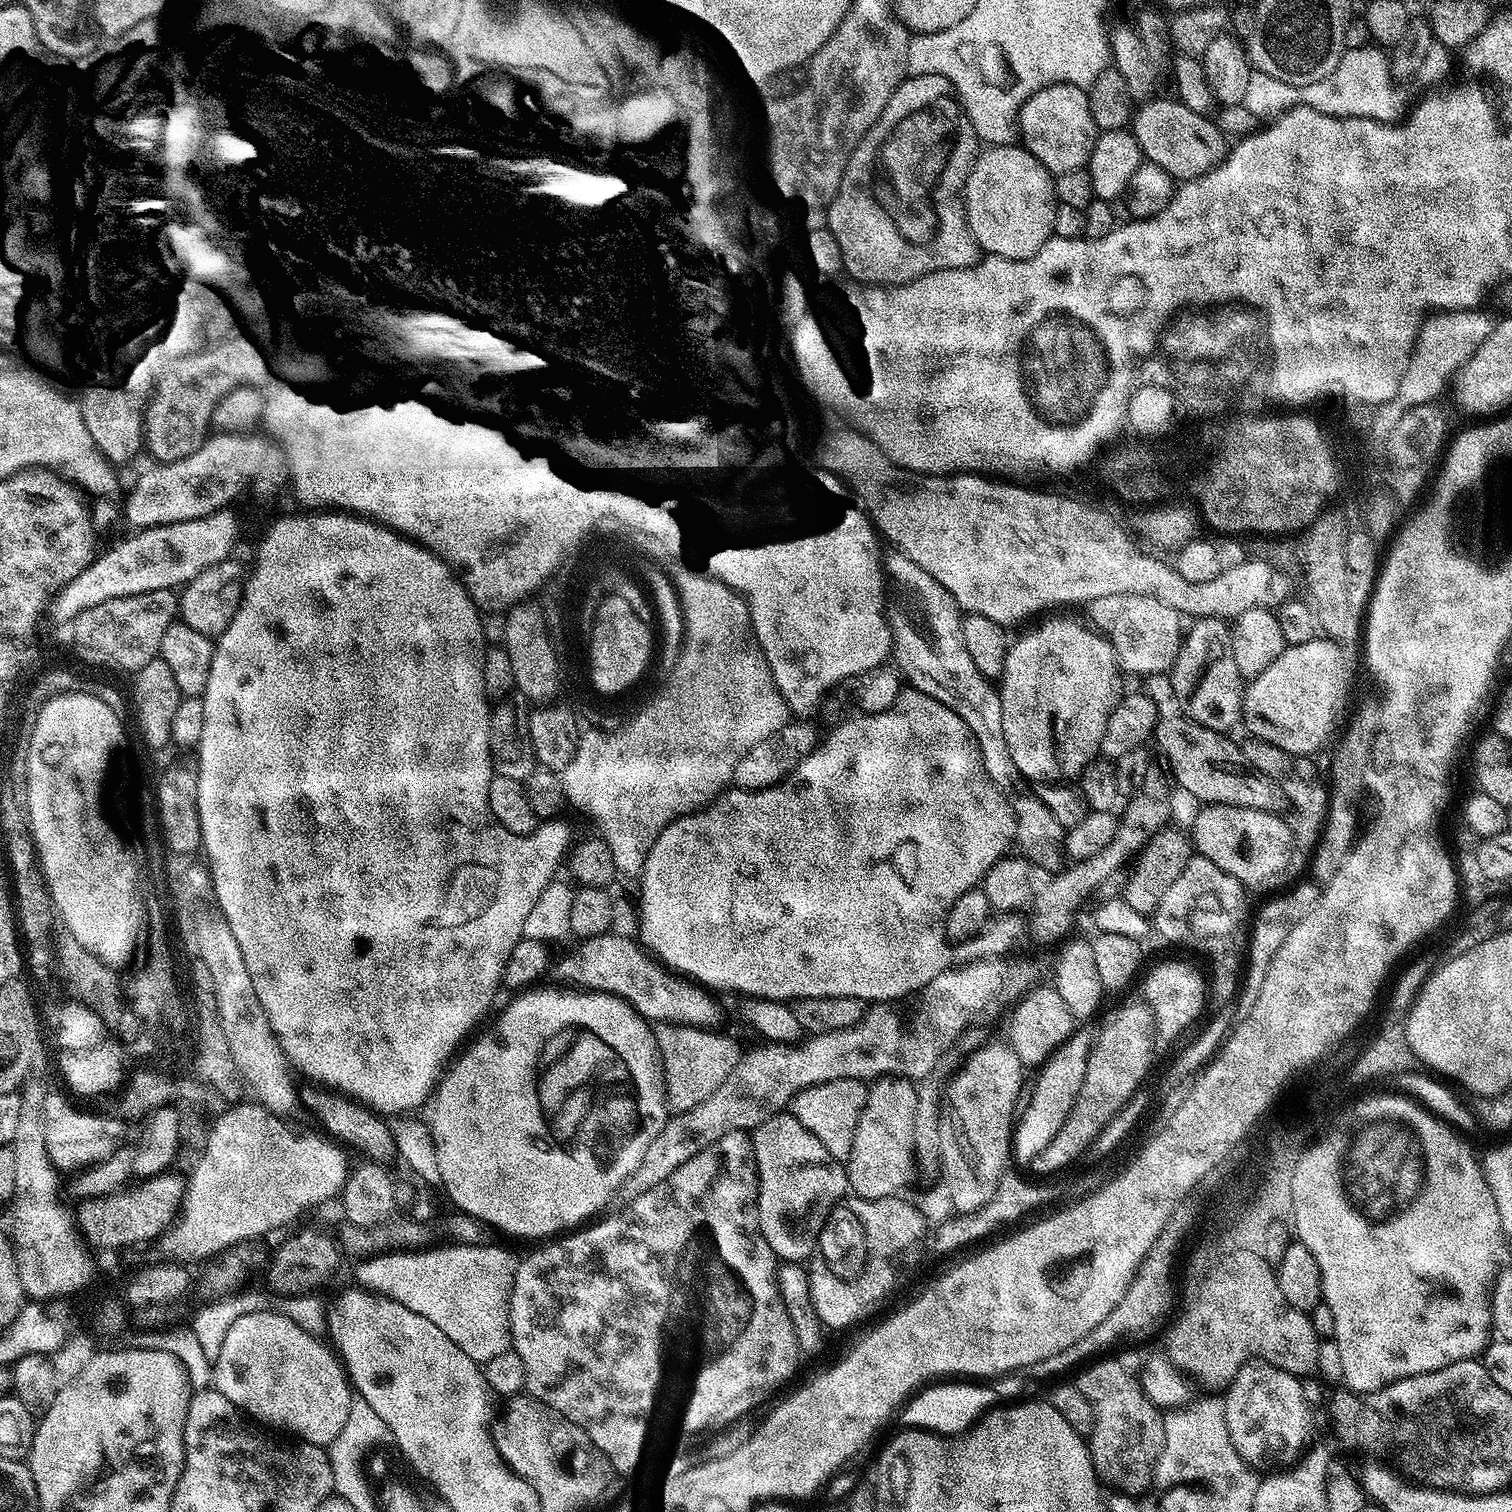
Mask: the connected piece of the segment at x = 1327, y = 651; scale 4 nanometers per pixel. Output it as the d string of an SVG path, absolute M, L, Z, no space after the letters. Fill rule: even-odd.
M1317 638L1310 642L1302 642L1302 646L1287 645L1284 652L1278 654L1278 658L1274 658L1274 662L1270 662L1270 666L1266 666L1266 670L1262 670L1262 674L1251 677L1250 683L1243 691L1244 715L1242 717L1242 724L1243 727L1248 727L1247 735L1267 744L1278 746L1282 750L1286 750L1293 758L1297 756L1312 756L1327 742L1328 735L1331 734L1332 727L1336 724L1336 715L1340 712L1340 703L1344 700L1344 664L1340 661L1340 652L1334 645L1322 640L1322 638Z

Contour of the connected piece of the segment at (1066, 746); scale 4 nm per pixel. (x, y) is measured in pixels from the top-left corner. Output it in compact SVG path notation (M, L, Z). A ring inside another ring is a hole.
M1050 620L1026 633L1017 644L1015 641L1006 654L1004 675L998 684L1006 746L1021 777L1025 781L1037 780L1040 786L1075 781L1084 767L1097 759L1104 743L1106 722L1122 698L1122 669L1116 663L1112 643L1095 627L1085 624L1076 620Z

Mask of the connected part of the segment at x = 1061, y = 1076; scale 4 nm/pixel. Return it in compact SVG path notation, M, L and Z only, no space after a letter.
M1084 1024L1077 1027L1068 1037L1062 1047L1056 1049L1051 1058L1045 1061L1039 1069L1040 1076L1036 1082L1028 1108L1021 1111L1013 1133L1013 1159L1031 1165L1032 1160L1038 1156L1053 1140L1054 1135L1062 1128L1066 1116L1070 1112L1074 1098L1082 1086L1085 1077L1086 1062L1095 1044L1098 1035L1097 1027Z

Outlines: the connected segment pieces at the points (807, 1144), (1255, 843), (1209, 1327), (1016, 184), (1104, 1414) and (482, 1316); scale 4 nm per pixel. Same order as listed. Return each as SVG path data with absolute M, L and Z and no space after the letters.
M788 1110L766 1118L766 1122L751 1129L750 1135L756 1159L756 1176L760 1180L756 1199L760 1232L781 1261L811 1261L818 1251L820 1231L849 1191L845 1165L835 1160L830 1150L826 1150L826 1146L822 1146L822 1142L818 1142L818 1138L814 1138L814 1134L810 1134L810 1130L806 1130L806 1126L802 1126L802 1122L798 1122L798 1118L794 1118Z
M1209 804L1199 810L1201 812L1192 820L1190 840L1195 851L1199 855L1205 856L1210 862L1214 862L1214 866L1218 866L1218 870L1232 876L1248 890L1270 883L1275 876L1285 875L1292 850L1293 829L1288 828L1286 821L1280 820L1284 818L1273 812L1262 812L1253 808L1238 808L1225 804Z
M1256 1253L1254 1256L1236 1256L1200 1296L1200 1304L1192 1312L1181 1311L1168 1336L1167 1355L1181 1372L1187 1374L1197 1385L1205 1384L1208 1388L1227 1389L1244 1365L1253 1362L1272 1364L1275 1368L1286 1370L1301 1378L1317 1375L1318 1350L1322 1340L1317 1336L1309 1313L1299 1312L1278 1290L1276 1269L1267 1255Z
M992 146L979 153L968 173L966 211L972 237L985 253L1007 260L1028 260L1052 239L1058 201L1051 172L1023 146Z
M1102 1359L1089 1363L1089 1368L1078 1377L1082 1394L1090 1398L1096 1418L1096 1429L1091 1434L1088 1453L1092 1455L1096 1475L1105 1485L1113 1484L1111 1487L1115 1491L1140 1498L1148 1487L1153 1487L1156 1479L1156 1467L1166 1442L1166 1416L1154 1402L1150 1402L1140 1387L1139 1379L1128 1373L1122 1361Z
M459 1242L449 1243L449 1248L428 1248L425 1252L416 1252L420 1250L384 1250L379 1254L368 1254L359 1261L360 1264L356 1268L355 1283L361 1288L367 1288L369 1292L379 1292L382 1296L388 1296L391 1300L402 1302L402 1306L406 1306L410 1310L414 1310L414 1314L422 1314L422 1318L430 1318L430 1322L434 1322L434 1326L438 1326L438 1330L442 1330L442 1334L446 1334L446 1338L450 1338L450 1342L454 1342L454 1346L458 1346L458 1350L462 1350L462 1354L466 1354L471 1360L483 1362L494 1358L497 1354L509 1351L510 1337L508 1334L508 1299L512 1293L512 1276L516 1272L518 1263L517 1257L510 1256L502 1248L480 1248L479 1243L462 1244Z

